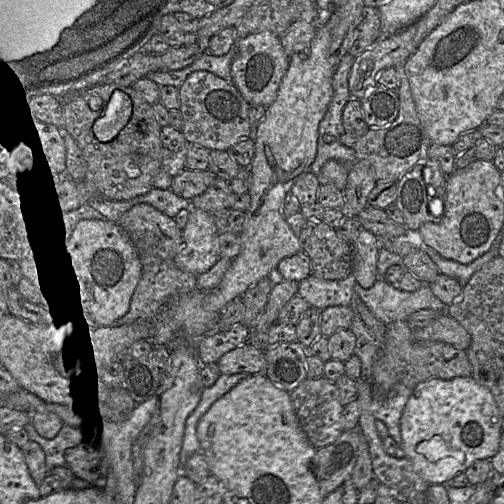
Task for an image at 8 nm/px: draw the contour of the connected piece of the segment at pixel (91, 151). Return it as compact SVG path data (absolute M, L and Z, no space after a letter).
M130 87L120 90L133 104L131 118L118 136L110 142L100 142L93 133L93 124L101 116L108 98L100 93L75 93L64 102L64 133L68 133L82 152L86 164L85 179L93 183L102 197L111 201L127 201L149 192L153 181L162 169L162 127L157 122L152 105Z

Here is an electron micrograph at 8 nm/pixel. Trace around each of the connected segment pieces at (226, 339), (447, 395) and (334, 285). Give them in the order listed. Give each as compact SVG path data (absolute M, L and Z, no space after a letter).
M242 322L227 331L207 334L197 346L197 356L201 366L217 363L227 352L247 343L250 329Z
M472 376L452 379L431 378L420 382L412 390L401 419L400 446L414 471L431 484L442 484L464 472L476 460L491 458L499 449L502 427L501 414L489 389L477 383Z
M310 274L298 282L297 295L320 311L330 306L349 306L355 283L351 274L340 280L325 280Z

